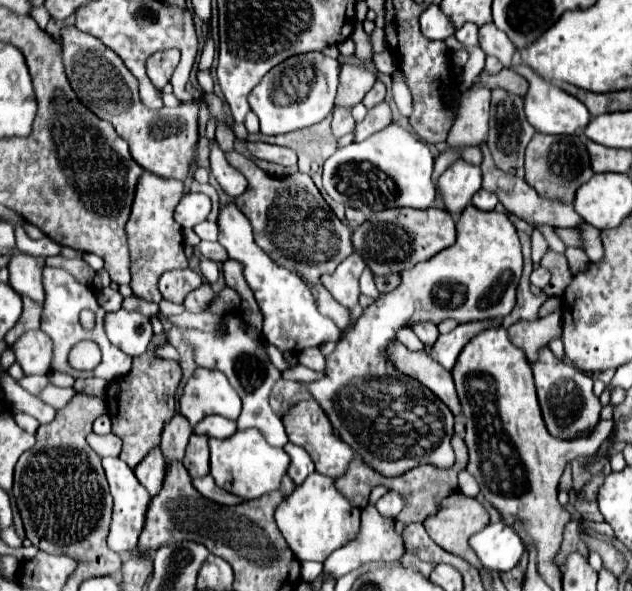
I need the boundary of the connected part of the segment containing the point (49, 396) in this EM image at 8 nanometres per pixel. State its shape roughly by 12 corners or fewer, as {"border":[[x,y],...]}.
{"border":[[49,386],[39,398],[59,410],[73,398],[75,388]]}

